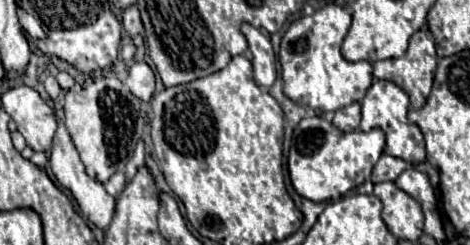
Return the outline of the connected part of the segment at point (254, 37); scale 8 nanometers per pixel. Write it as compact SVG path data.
M243 24L241 32L245 34L245 38L249 42L249 50L253 54L253 78L255 78L255 82L261 88L271 88L275 78L277 78L275 52L273 52L271 40L267 36L263 36L251 24Z

